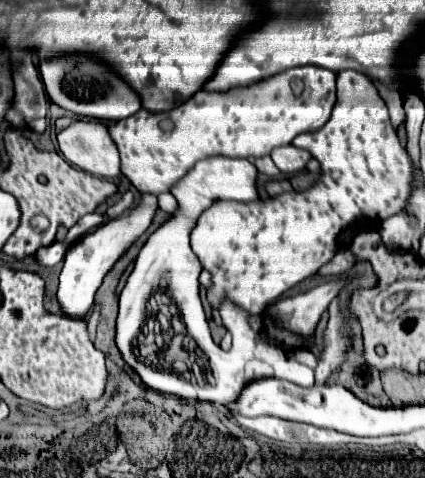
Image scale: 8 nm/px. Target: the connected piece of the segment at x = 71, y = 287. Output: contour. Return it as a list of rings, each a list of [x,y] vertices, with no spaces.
[[[143,195],[141,203],[133,207],[127,215],[107,221],[97,231],[85,235],[79,243],[75,243],[63,261],[63,269],[59,275],[59,287],[57,287],[57,303],[61,307],[61,313],[71,319],[85,319],[89,311],[93,309],[93,297],[99,289],[105,273],[115,265],[115,261],[133,245],[133,241],[149,227],[153,215],[157,209],[157,197]]]

